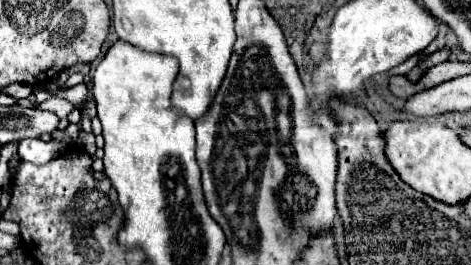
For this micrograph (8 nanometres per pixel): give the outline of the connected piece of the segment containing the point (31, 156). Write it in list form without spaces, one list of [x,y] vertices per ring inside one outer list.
[[[25,138],[19,142],[19,158],[31,164],[45,164],[53,160],[57,154],[63,154],[67,146],[59,140],[43,142],[39,138]]]

